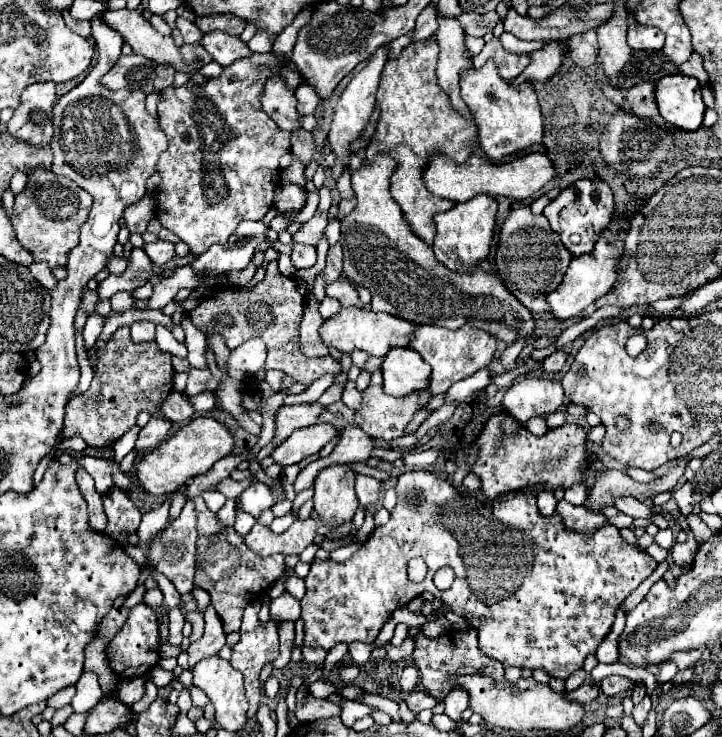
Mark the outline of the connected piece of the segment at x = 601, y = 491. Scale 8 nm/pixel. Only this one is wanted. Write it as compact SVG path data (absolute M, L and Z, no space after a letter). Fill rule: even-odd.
M687 464L675 466L669 474L657 478L655 482L643 484L635 482L629 474L619 472L619 470L609 470L609 472L599 472L595 480L595 488L589 490L589 496L585 500L585 508L593 512L601 512L605 506L613 506L615 498L621 496L635 496L641 502L647 502L653 494L673 490L675 484L683 478L683 470Z

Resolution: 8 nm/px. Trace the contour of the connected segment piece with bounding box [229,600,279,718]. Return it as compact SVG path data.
M255 600L251 604L247 604L245 608L245 614L243 614L243 624L241 624L241 640L235 644L233 648L233 656L231 656L231 666L235 670L239 670L245 678L245 694L247 694L247 700L249 700L249 718L255 716L257 708L259 708L259 702L261 702L261 682L259 682L259 672L261 668L267 664L267 662L273 662L277 656L279 656L279 634L277 634L277 624L275 622L269 622L267 626L261 626L259 624L259 608L261 608L261 602Z

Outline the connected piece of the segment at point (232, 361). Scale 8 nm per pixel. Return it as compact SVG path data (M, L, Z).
M252 338L243 346L231 350L231 358L227 362L229 374L238 381L254 375L265 366L267 348L260 338Z

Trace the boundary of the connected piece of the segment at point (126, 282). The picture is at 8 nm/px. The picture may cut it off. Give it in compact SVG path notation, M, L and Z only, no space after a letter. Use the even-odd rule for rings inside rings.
M133 248L133 260L131 260L129 268L123 274L109 274L107 280L99 282L97 302L111 300L113 294L117 294L121 290L131 292L131 290L143 286L151 276L153 276L153 272L151 272L149 256L145 254L143 248Z

